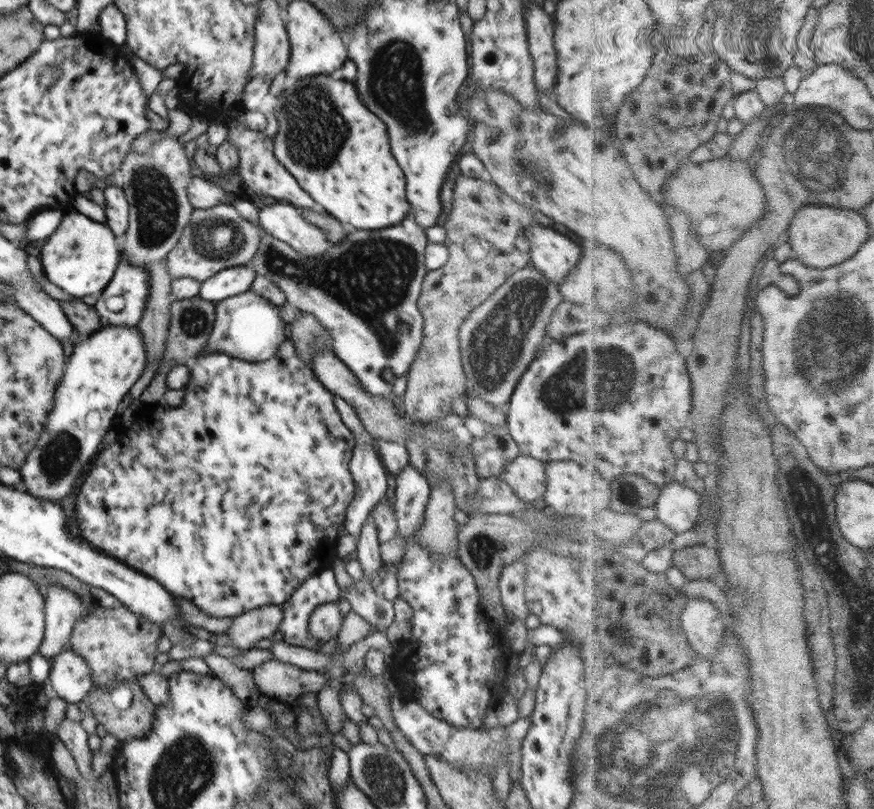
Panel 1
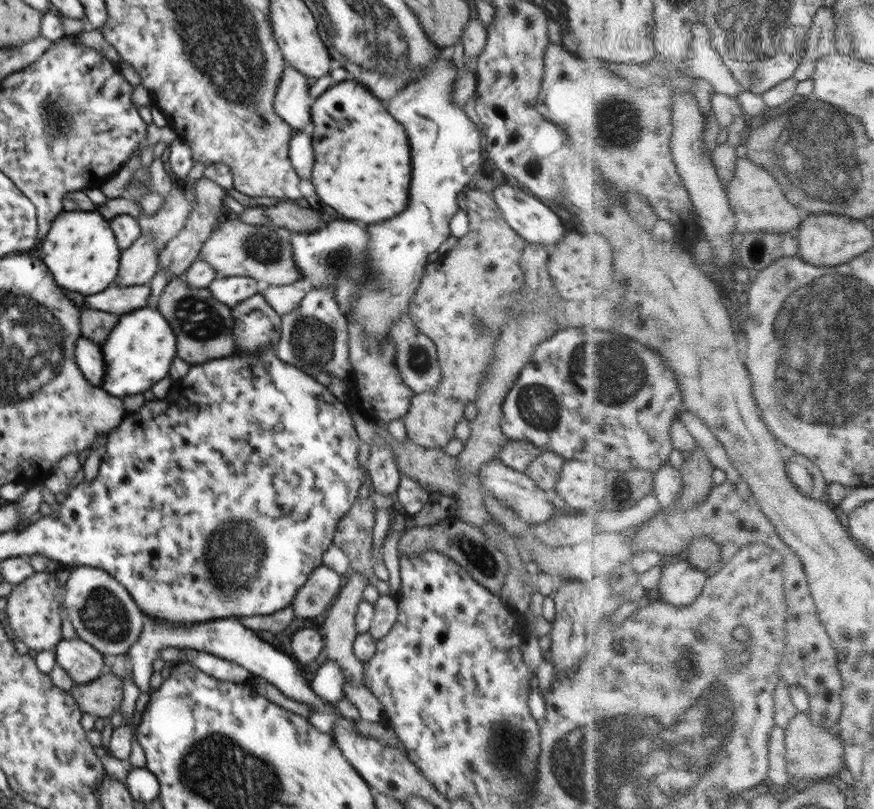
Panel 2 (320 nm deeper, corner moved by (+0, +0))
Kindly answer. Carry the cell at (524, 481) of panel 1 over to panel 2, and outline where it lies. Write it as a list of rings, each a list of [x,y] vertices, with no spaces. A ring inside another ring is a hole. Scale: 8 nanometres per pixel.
[[[543,450],[529,465],[524,472],[538,488],[553,493],[560,473],[565,463],[565,458],[555,452]]]

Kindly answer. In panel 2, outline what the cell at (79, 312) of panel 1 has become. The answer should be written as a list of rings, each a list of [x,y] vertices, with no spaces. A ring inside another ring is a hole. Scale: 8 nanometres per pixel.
[[[86,309],[81,312],[81,336],[94,341],[96,345],[104,346],[112,328],[119,321],[119,315]]]

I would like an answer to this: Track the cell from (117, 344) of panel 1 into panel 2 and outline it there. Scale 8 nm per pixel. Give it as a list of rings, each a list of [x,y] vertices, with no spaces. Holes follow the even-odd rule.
[[[142,307],[120,315],[101,352],[106,375],[100,388],[122,399],[141,392],[150,393],[156,383],[168,376],[170,364],[176,358],[176,336],[157,307]]]

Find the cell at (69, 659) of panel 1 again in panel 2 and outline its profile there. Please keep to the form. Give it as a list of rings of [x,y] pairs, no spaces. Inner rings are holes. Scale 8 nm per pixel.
[[[63,638],[56,645],[54,653],[57,663],[74,683],[89,683],[106,671],[103,654],[80,638]]]

